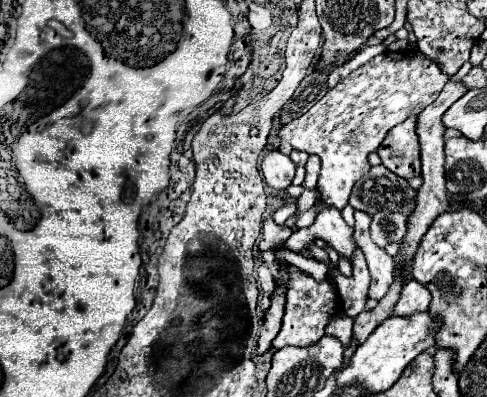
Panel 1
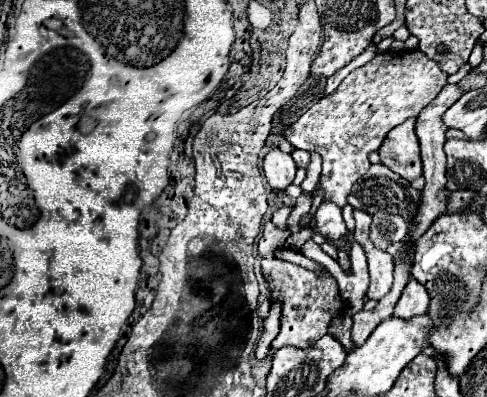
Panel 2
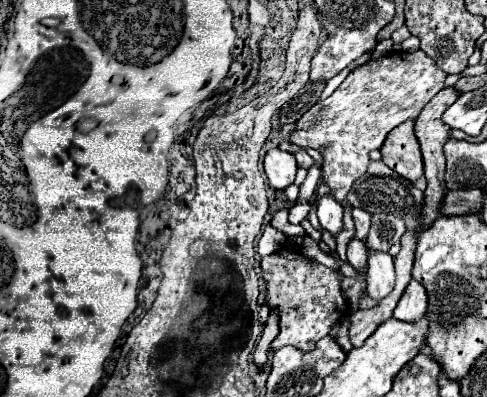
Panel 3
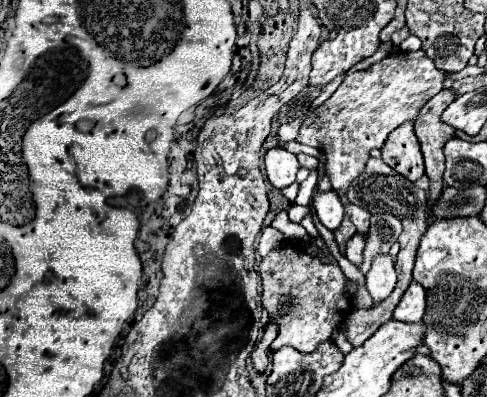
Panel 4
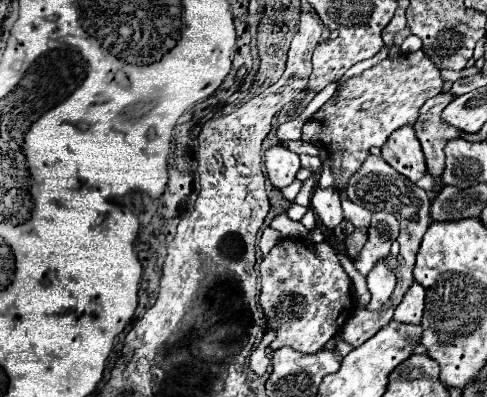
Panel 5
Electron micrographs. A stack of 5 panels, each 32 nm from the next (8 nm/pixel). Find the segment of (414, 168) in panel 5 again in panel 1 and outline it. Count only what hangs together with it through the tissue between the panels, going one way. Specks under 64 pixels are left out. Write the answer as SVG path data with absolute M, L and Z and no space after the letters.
M410 116L388 136L378 148L378 156L382 158L382 164L394 172L400 178L414 178L420 176L420 146L418 146L418 136L416 136L416 118Z

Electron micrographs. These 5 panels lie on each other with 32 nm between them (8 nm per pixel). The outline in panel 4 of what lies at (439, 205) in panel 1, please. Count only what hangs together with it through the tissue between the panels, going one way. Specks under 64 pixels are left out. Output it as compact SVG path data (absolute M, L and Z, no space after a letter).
M442 90L434 98L430 98L424 108L420 110L420 116L416 120L416 136L422 146L424 154L424 166L426 166L426 176L430 178L430 190L428 190L428 218L432 220L432 204L440 198L444 190L444 144L454 136L454 128L444 124L440 120L444 108L456 100L456 94L452 90Z

